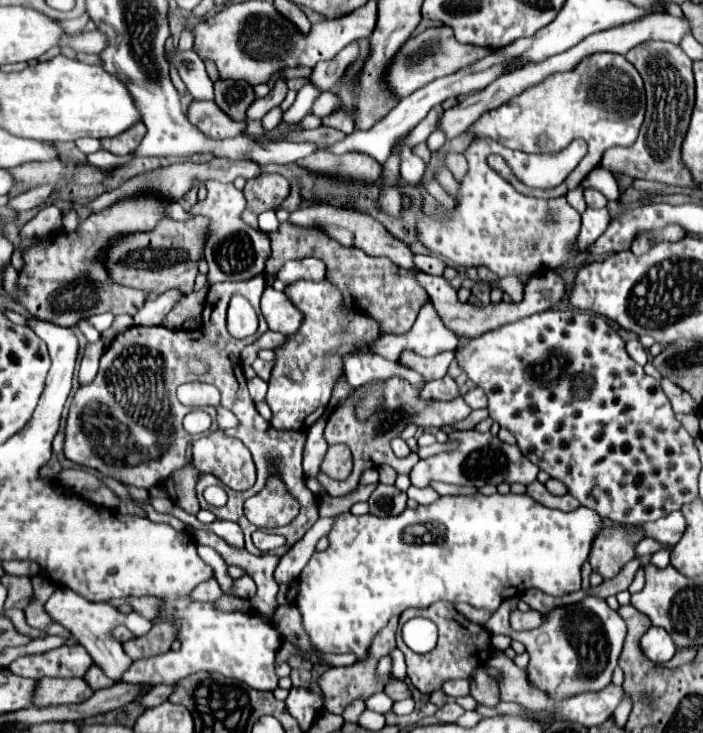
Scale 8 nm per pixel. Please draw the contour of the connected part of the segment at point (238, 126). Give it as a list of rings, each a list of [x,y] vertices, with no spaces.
[[[193,100],[187,110],[187,118],[201,132],[219,140],[239,136],[245,130],[245,122],[229,120],[229,116],[225,116],[225,112],[221,112],[221,108],[217,108],[215,102]]]

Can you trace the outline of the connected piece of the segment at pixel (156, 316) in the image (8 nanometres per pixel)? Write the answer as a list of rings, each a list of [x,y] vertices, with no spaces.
[[[167,290],[163,296],[159,296],[157,300],[147,300],[141,308],[141,312],[135,316],[135,324],[141,326],[153,326],[153,324],[161,324],[165,314],[183,298],[181,290]]]

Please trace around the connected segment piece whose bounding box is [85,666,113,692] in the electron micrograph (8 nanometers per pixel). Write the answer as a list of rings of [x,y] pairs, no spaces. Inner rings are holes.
[[[91,666],[91,670],[85,674],[85,682],[89,684],[89,688],[95,692],[95,690],[101,690],[101,688],[109,688],[113,686],[113,682],[97,668],[97,666]]]

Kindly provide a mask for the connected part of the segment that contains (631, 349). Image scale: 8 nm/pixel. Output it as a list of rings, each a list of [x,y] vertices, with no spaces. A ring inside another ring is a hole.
[[[629,340],[629,342],[627,342],[627,354],[629,354],[639,366],[645,366],[645,364],[647,364],[647,352],[645,352],[645,348],[639,344],[639,340]]]

